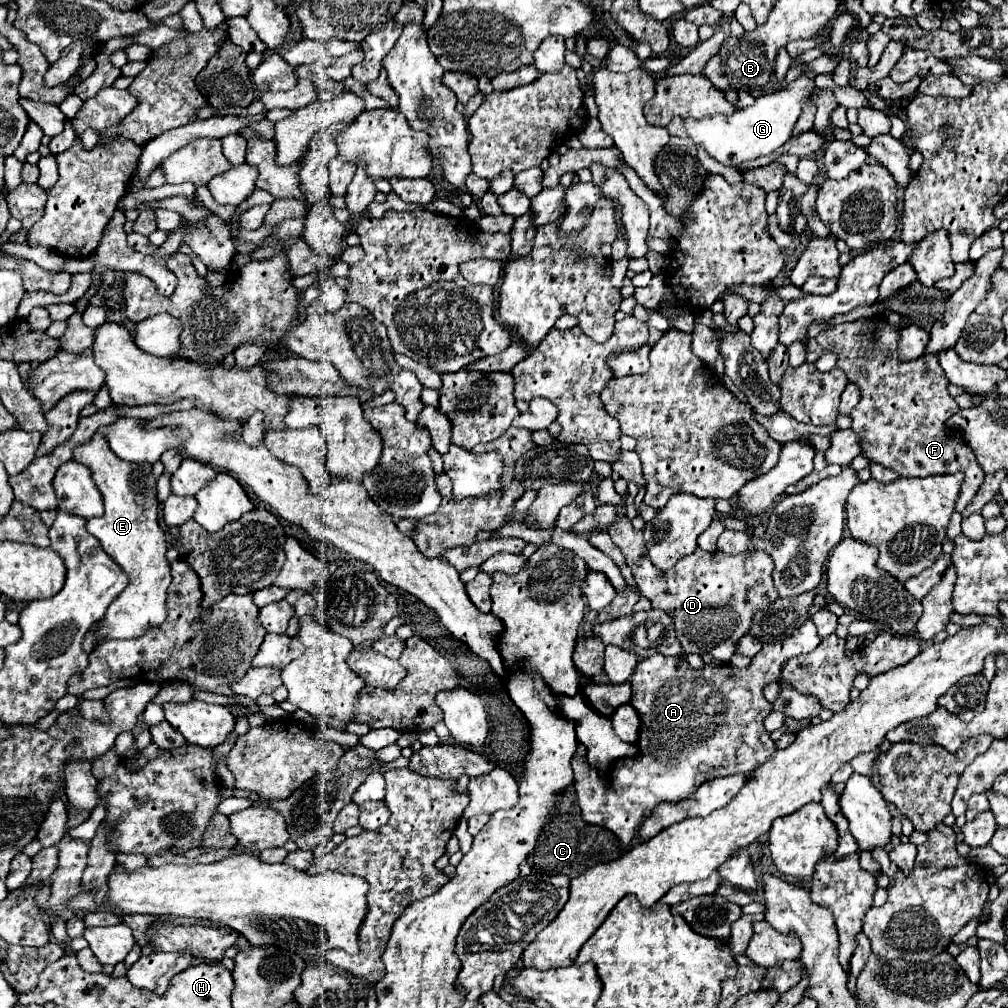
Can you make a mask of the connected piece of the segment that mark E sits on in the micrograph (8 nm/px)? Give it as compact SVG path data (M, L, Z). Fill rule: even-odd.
M96 432L90 442L82 444L74 452L74 460L86 464L92 470L92 478L104 498L104 514L100 518L90 518L86 522L86 530L100 540L104 552L128 574L128 586L120 592L114 604L106 610L104 618L98 622L98 630L92 632L94 648L104 640L112 638L138 638L146 630L160 626L166 620L166 590L170 586L170 564L166 560L166 536L158 526L158 500L156 500L156 478L152 476L150 464L128 464L118 456L112 456L106 439Z

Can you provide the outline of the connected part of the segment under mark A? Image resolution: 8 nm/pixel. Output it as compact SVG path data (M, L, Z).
M806 620L804 626L800 626L792 636L788 636L782 642L766 644L754 658L748 668L734 668L734 666L704 666L702 670L694 670L686 660L670 658L656 654L652 658L644 658L638 662L630 684L636 688L636 700L632 706L640 712L642 718L642 732L638 740L640 748L640 760L620 760L616 768L612 768L612 788L604 788L600 784L600 778L596 776L596 768L590 768L584 760L584 748L578 746L572 768L574 768L574 788L578 794L578 804L582 810L582 818L590 824L600 824L608 830L612 830L620 842L622 848L630 844L630 840L636 834L636 828L642 822L644 810L652 810L656 804L668 800L680 800L688 798L700 782L716 776L726 774L750 774L754 768L764 764L768 756L774 754L776 746L770 738L770 734L764 728L764 718L772 712L772 704L764 698L762 688L766 682L776 682L780 676L782 662L788 658L808 654L818 646L820 638L816 632L816 626L812 620Z

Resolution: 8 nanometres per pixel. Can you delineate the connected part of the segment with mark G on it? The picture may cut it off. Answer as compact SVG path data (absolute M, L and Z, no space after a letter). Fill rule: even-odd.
M802 72L786 88L758 96L756 102L744 110L736 110L730 116L718 114L704 120L684 120L684 126L688 130L688 136L694 140L694 144L702 144L712 158L716 158L726 166L736 166L746 160L766 156L774 152L778 146L782 146L792 136L792 130L802 114L802 108L814 96L816 96L814 78Z

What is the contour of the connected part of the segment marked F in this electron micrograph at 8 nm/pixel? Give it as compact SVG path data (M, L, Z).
M860 318L850 324L838 324L824 332L820 332L816 338L808 338L806 342L806 362L814 364L820 356L834 352L838 356L836 366L842 368L848 376L848 382L856 384L862 392L860 402L852 410L852 430L860 436L862 456L878 462L900 476L928 476L928 474L964 474L964 488L956 501L955 510L962 512L976 496L980 484L984 482L984 470L976 462L974 450L966 444L964 436L958 430L952 430L948 426L948 418L954 416L960 406L948 392L948 378L944 376L944 370L938 364L936 354L924 354L912 362L900 362L898 360L898 332L894 326L890 326L882 318Z

